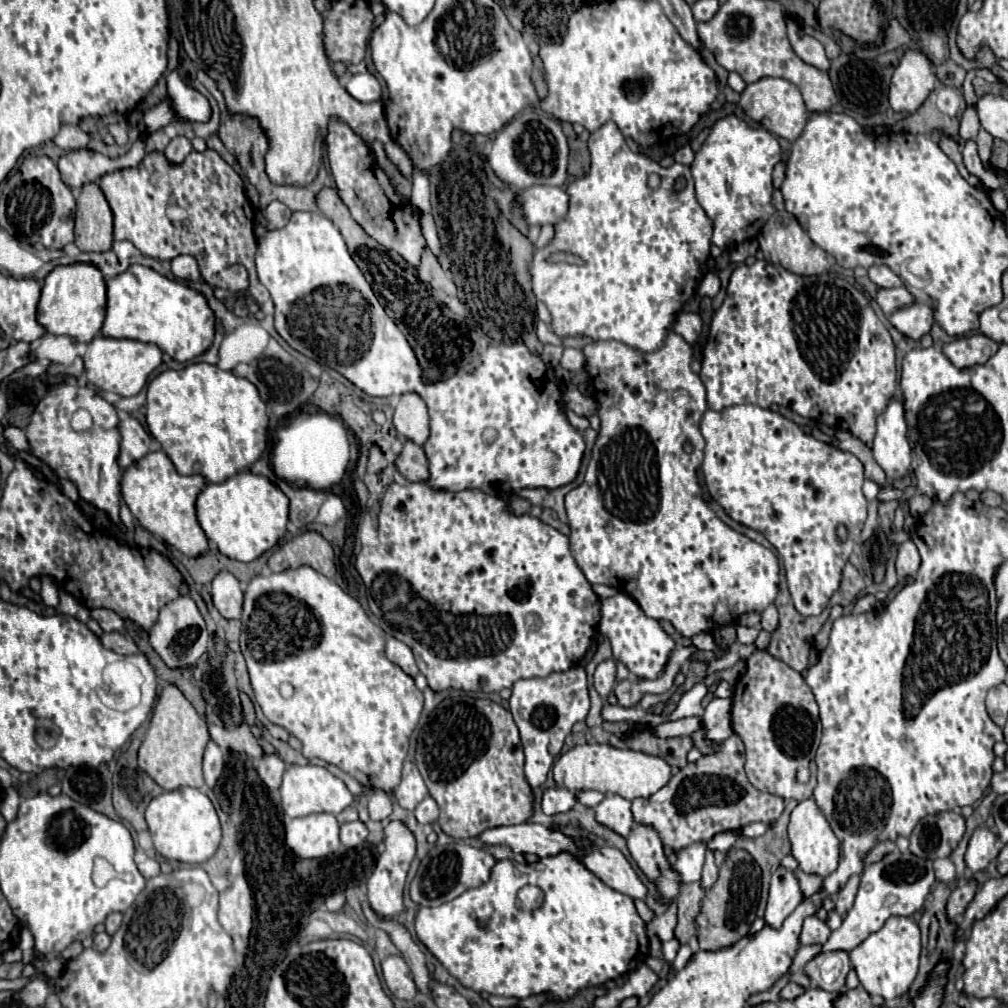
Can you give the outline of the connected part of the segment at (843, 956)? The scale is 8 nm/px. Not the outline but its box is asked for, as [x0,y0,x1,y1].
[804,951,850,993]

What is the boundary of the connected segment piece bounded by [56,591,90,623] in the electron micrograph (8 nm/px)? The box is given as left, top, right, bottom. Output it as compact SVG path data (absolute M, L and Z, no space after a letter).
M60 591L60 605L56 607L56 613L64 613L64 615L72 615L82 623L88 623L90 619L90 611L72 595L68 595L66 591Z

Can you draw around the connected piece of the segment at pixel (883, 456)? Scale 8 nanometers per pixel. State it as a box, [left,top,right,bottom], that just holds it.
[872,399,910,481]

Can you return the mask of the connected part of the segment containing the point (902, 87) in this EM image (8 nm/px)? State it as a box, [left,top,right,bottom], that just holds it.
[890,51,936,113]

